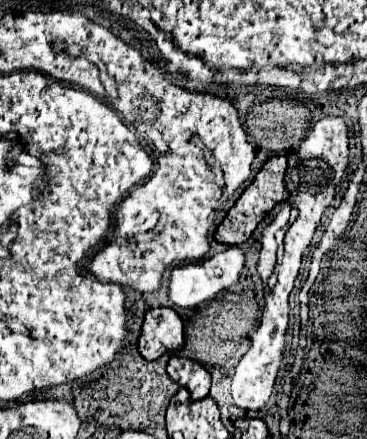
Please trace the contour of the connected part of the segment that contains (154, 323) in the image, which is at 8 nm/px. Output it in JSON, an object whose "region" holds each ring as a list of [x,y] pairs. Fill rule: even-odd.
{"region":[[[150,308],[146,312],[138,350],[146,360],[156,360],[166,352],[184,346],[184,322],[172,308]]]}

